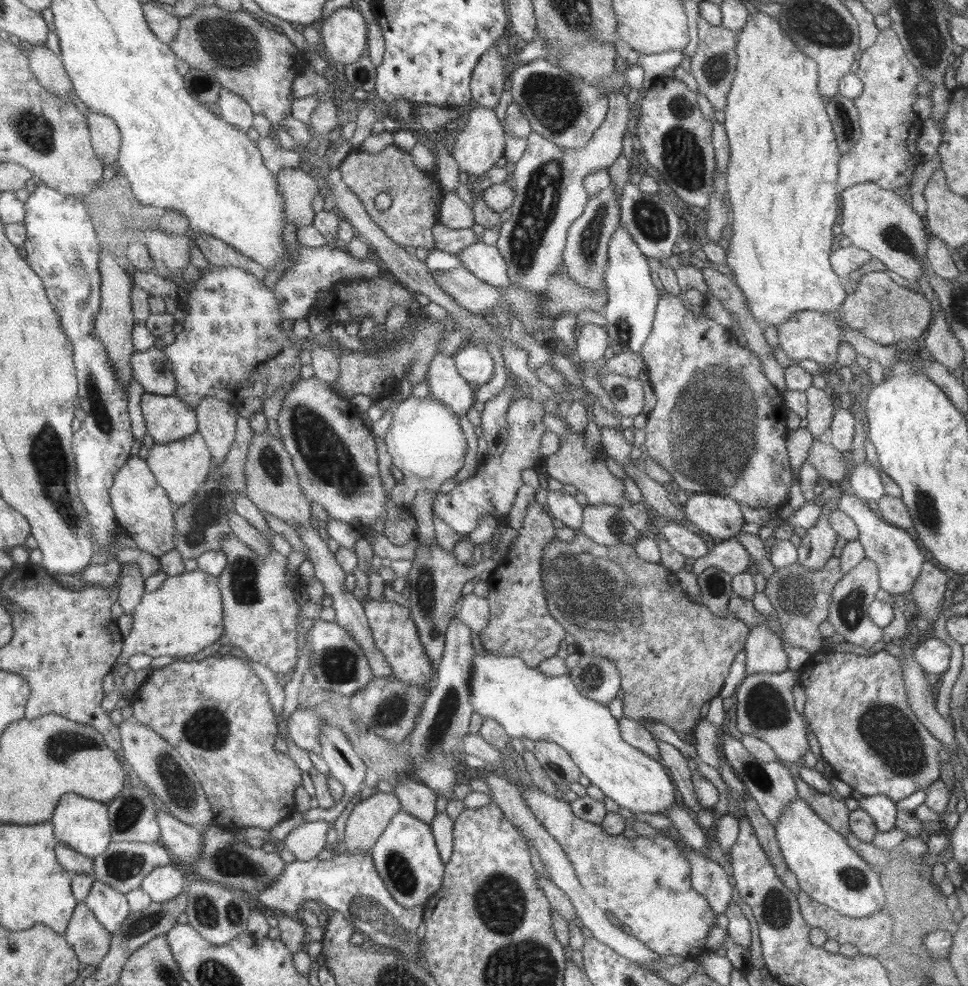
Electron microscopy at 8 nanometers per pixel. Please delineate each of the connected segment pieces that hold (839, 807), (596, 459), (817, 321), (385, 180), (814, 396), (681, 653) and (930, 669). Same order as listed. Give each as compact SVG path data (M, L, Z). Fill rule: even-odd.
M794 776L793 779L798 798L804 800L822 820L825 820L846 839L851 830L849 827L850 811L844 805L844 800L836 800L831 794L822 794L814 790L798 776Z
M570 426L568 434L560 439L560 450L546 459L547 473L564 485L572 485L579 493L586 496L589 505L610 504L620 508L623 516L626 517L640 532L641 535L649 534L652 530L650 524L650 510L642 502L632 503L624 497L625 486L623 480L615 478L607 468L605 454L602 450L586 450L584 448L583 433L576 432Z
M884 271L864 272L860 276L860 283L854 293L845 296L845 301L835 312L800 311L792 315L785 323L776 326L779 346L791 360L800 361L808 358L815 360L823 369L832 370L837 366L837 348L840 342L845 341L844 333L848 329L859 330L866 338L881 345L894 345L906 339L921 340L927 328L933 321L934 303L926 299L922 293L912 287L902 287L892 281Z
M393 144L376 154L354 148L339 165L339 171L342 180L363 202L366 212L388 238L410 250L417 246L430 250L435 248L432 228L439 220L445 192L434 175L415 167L410 153ZM380 192L386 192L392 198L391 206L385 211L377 210L374 203L375 196Z
M812 385L805 390L807 396L807 430L813 439L819 439L830 428L835 413L834 403L829 389L820 389Z
M581 530L576 531L572 542L553 540L545 549L540 561L540 578L544 587L544 596L547 600L547 607L550 614L575 638L578 644L578 651L594 656L603 656L611 660L621 674L621 688L624 690L624 717L640 721L642 718L667 724L675 730L679 738L683 741L689 740L693 736L695 726L699 723L700 711L705 702L711 701L712 697L717 697L724 686L724 680L730 674L730 666L734 662L734 657L738 652L745 648L745 639L748 636L749 626L738 620L734 616L719 617L716 616L709 608L692 601L687 594L682 591L679 580L675 572L666 569L659 563L648 563L638 558L633 545L622 544L616 546L604 546L596 544L591 538L588 538Z
M917 638L917 644L914 648L914 657L916 662L928 672L928 674L940 674L946 672L950 662L950 646L938 639Z

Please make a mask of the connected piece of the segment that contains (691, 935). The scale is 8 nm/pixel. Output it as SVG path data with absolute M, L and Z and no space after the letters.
M522 785L520 787L521 796L525 798L525 803L527 807L532 811L532 814L538 819L538 822L544 826L544 828L556 839L556 842L560 844L561 849L567 854L570 864L574 867L576 876L583 886L583 889L592 897L594 904L598 906L604 913L608 914L615 922L622 922L624 926L628 926L631 930L631 936L640 940L646 947L650 948L654 953L658 953L662 956L673 955L680 956L680 958L685 958L686 960L692 960L699 958L700 956L708 952L706 947L706 938L708 938L708 932L714 928L717 924L717 916L712 907L708 905L708 901L701 894L698 894L691 887L691 868L688 859L683 855L683 852L678 848L678 839L671 836L666 837L664 834L657 832L653 836L639 836L635 839L628 839L624 835L611 835L608 834L600 824L594 824L588 822L587 820L582 820L578 818L572 811L569 802L565 799L557 799L554 796L547 795L543 793L537 787L530 785Z

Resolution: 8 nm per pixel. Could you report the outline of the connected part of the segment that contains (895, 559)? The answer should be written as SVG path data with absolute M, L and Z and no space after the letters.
M841 495L838 501L838 509L855 522L859 530L858 540L865 550L865 558L874 561L878 566L879 585L882 590L892 594L904 595L910 593L916 577L920 575L925 558L916 542L903 528L891 525L888 521L880 519L879 515L870 510L865 502L855 495Z

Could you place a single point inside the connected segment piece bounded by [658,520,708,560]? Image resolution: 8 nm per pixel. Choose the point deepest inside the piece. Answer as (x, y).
(685, 541)

